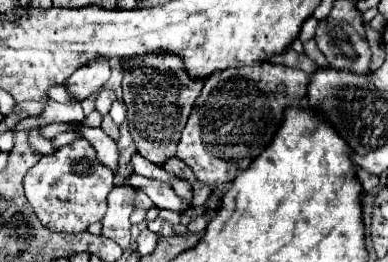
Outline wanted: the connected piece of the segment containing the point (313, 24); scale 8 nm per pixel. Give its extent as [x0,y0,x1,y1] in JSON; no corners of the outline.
[299,17,317,41]

